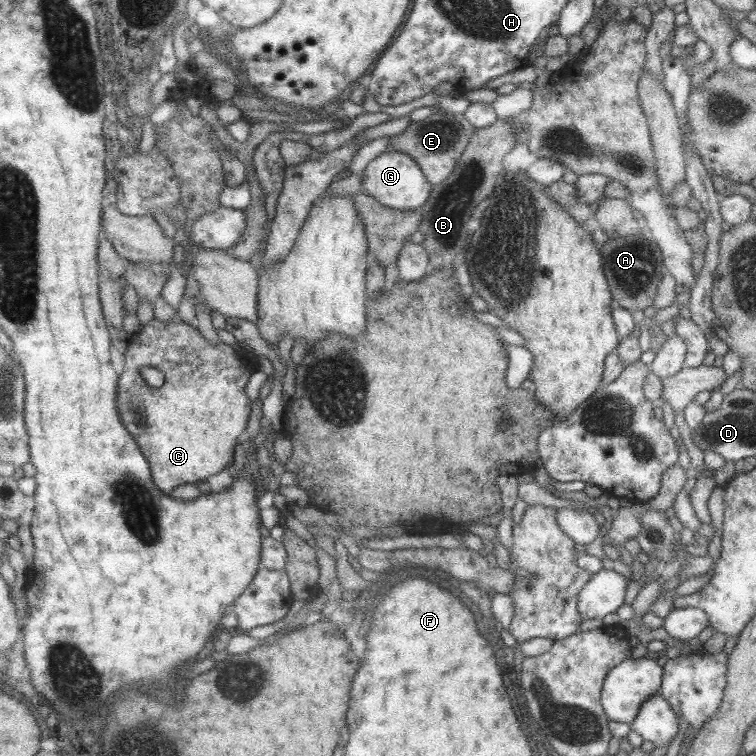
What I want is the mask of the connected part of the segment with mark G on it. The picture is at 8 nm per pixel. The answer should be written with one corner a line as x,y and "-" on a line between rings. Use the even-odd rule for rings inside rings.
385,150
366,164
360,176
360,186
364,188
366,195
372,196
383,206
393,210
414,210
425,202
432,184
427,182
421,169
409,155
396,150

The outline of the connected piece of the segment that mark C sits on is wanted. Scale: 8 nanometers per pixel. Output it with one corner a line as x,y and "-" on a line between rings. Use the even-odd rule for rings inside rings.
154,318
151,322
148,322
143,326
139,333
132,336
126,354
126,367
124,373
120,375
118,389
119,410
123,422
126,424
129,432
134,434
134,437
138,440
139,446
143,449
143,452
146,453
147,458
150,460
154,481
167,495
171,494
171,492
173,492
177,486
181,486
181,484
206,482
205,480
207,480
209,476
219,474
221,470
225,470
225,468
231,464
233,454
235,454
235,448
237,448
237,444
239,444
243,439
246,432
245,428
247,428
249,418
251,418
251,405
253,405
253,402
251,402
251,398
245,394
245,386
247,386
247,382
249,382
251,374
253,374
255,370
259,370
259,365
256,367
256,364
254,364
255,358
252,359
249,355
239,353
239,351
235,350
233,346
229,346
229,344
224,344
222,342
218,345
211,344
211,342
205,340
205,338
199,334
199,330
197,330
197,328
189,325
189,323
179,320
165,323
-
147,365
157,367
166,374
166,381
163,387
155,389
149,386
147,381
140,375
140,368

